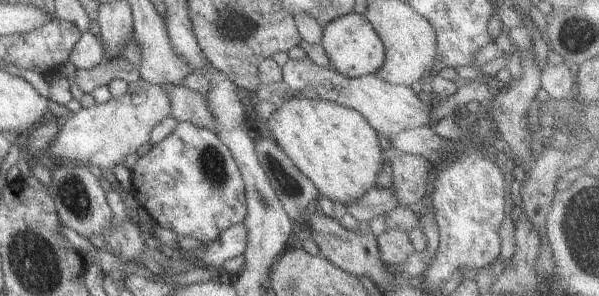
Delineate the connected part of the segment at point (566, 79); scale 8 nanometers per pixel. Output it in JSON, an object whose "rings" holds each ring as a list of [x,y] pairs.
{"rings":[[[562,62],[558,65],[548,63],[540,70],[540,88],[549,99],[567,99],[575,92],[574,76]]]}

